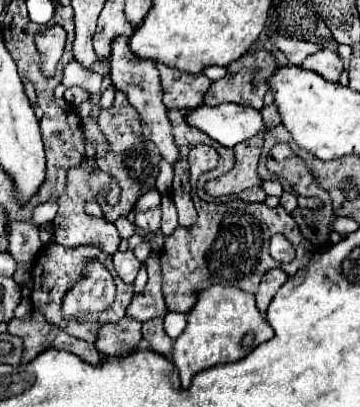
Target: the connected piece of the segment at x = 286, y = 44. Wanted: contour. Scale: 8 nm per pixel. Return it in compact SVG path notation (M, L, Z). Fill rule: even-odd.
M273 35L273 43L285 53L285 57L287 57L293 65L301 65L305 57L309 57L311 53L317 53L317 51L321 49L321 45L317 45L317 43L287 39L287 37L281 37L281 35Z

